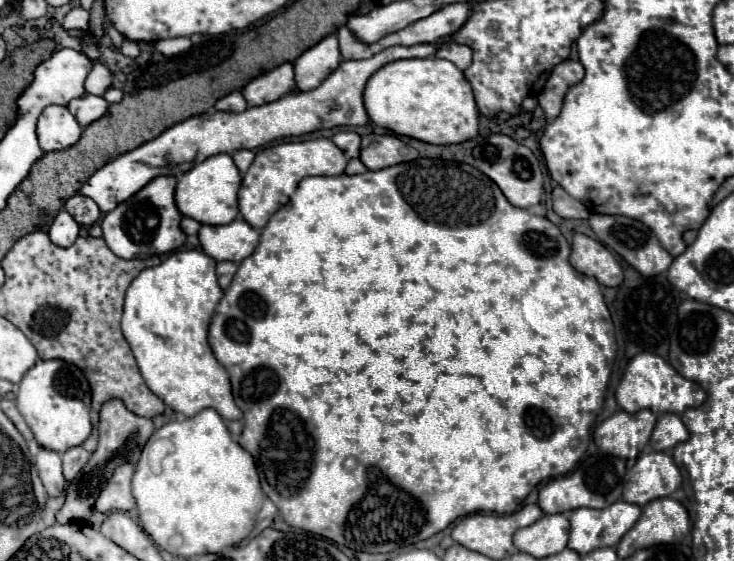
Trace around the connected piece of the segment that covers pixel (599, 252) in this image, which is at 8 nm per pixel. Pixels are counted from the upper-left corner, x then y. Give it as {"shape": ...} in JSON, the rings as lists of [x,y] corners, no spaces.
{"shape":[[[575,234],[573,238],[571,266],[609,288],[617,288],[623,282],[623,270],[615,256],[601,242],[585,234]]]}

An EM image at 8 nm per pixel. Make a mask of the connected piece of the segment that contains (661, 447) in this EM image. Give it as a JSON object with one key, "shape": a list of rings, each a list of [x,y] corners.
{"shape":[[[661,414],[651,434],[649,446],[657,452],[665,452],[671,450],[675,444],[687,440],[687,436],[689,432],[677,414]]]}

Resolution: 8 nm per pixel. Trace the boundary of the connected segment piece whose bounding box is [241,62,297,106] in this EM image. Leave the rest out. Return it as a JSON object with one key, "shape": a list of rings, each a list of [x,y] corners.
{"shape":[[[285,62],[259,78],[251,80],[241,92],[249,106],[259,106],[265,102],[273,102],[279,96],[285,96],[295,90],[295,68],[291,62]]]}

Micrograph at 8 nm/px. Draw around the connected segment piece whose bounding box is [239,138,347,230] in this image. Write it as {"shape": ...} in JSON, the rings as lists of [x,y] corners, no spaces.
{"shape":[[[327,138],[305,140],[305,142],[285,142],[273,148],[263,148],[255,154],[253,164],[243,176],[239,190],[239,212],[253,228],[261,230],[269,218],[287,204],[299,182],[307,176],[341,176],[345,172],[347,158],[343,152]]]}

